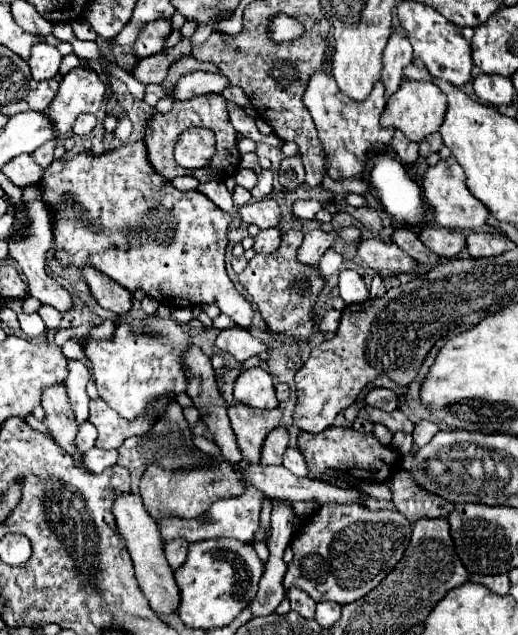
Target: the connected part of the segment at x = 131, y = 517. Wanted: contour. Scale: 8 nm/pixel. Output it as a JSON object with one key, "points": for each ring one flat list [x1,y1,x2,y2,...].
{"points":[[132,493,120,495,114,501,114,517,116,517,116,523,118,523,120,535,126,541,126,547,130,551,130,557,134,561,134,571,136,571,138,585,140,585,144,597,148,599,152,611,158,613,158,615,176,613,176,609,180,605,180,587,178,587,178,583,174,579,174,571,166,563,164,545,162,545,162,537,160,537,158,525,146,513,142,497,140,495,132,495]]}

